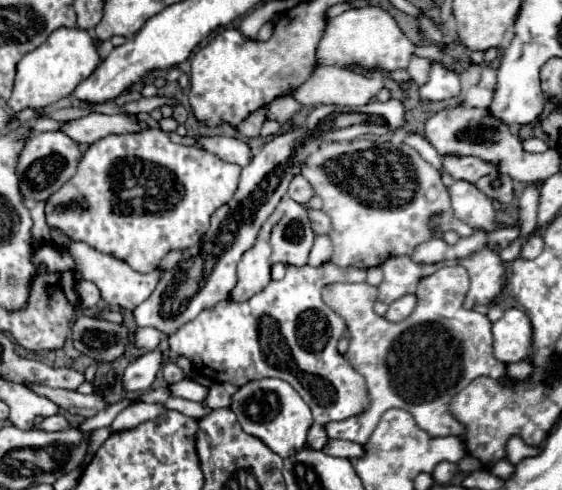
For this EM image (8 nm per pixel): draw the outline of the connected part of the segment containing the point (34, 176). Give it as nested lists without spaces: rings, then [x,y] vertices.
[[[49,131],[49,133],[35,133],[29,143],[23,147],[23,153],[19,157],[19,187],[23,191],[25,199],[37,199],[45,201],[49,199],[55,191],[59,191],[73,175],[75,169],[81,161],[81,149],[79,143],[73,141],[67,133],[63,131]]]

